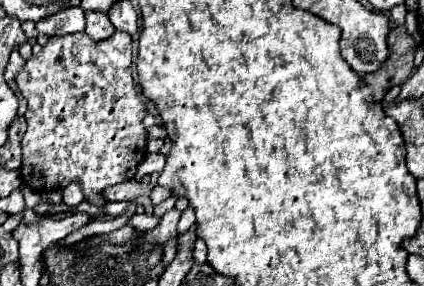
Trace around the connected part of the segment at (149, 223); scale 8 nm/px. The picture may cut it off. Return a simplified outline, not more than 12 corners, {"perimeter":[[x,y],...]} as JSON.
{"perimeter":[[134,214],[128,226],[150,230],[160,222],[158,216]]}

